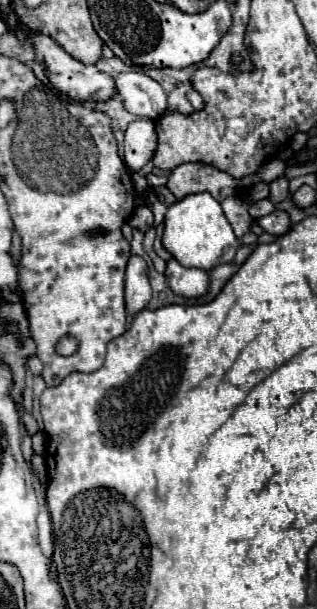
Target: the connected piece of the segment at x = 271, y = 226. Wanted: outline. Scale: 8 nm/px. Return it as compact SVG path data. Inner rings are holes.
M274 211L274 213L270 213L270 215L260 217L260 219L258 219L258 225L260 225L266 233L278 237L278 235L284 235L284 233L290 229L290 219L288 219L288 215L286 215L284 211Z

